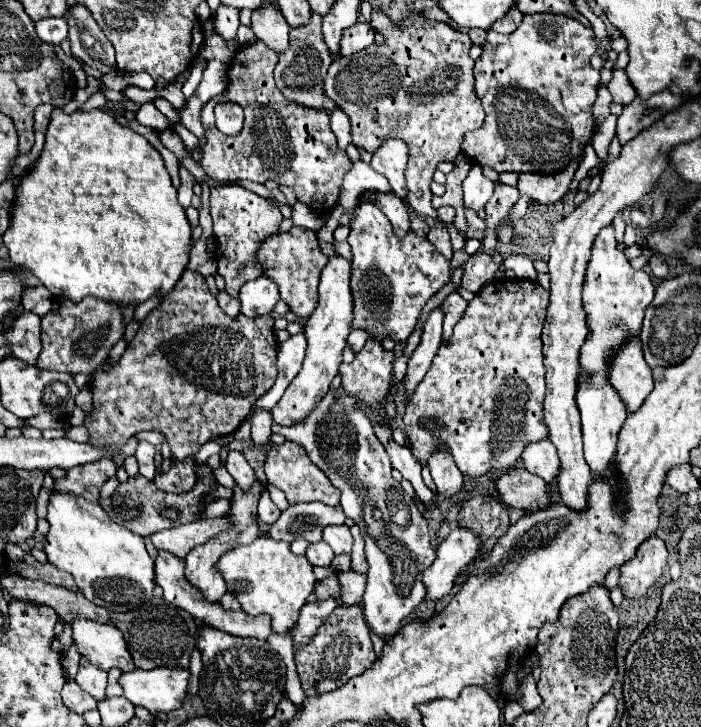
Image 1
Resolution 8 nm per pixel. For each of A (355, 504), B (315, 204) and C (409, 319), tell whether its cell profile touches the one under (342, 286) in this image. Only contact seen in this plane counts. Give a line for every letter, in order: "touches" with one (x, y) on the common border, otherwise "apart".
A: touches (286, 425)
B: apart
C: touches (352, 295)

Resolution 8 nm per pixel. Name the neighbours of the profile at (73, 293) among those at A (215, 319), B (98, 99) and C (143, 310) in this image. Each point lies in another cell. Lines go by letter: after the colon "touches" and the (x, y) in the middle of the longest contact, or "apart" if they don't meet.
A: touches (176, 284)
B: touches (90, 110)
C: touches (148, 299)

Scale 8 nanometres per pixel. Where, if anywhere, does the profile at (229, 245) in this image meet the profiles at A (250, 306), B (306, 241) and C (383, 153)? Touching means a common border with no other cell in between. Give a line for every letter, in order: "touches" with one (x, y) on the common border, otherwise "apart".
A: touches (246, 282)
B: touches (259, 249)
C: apart

